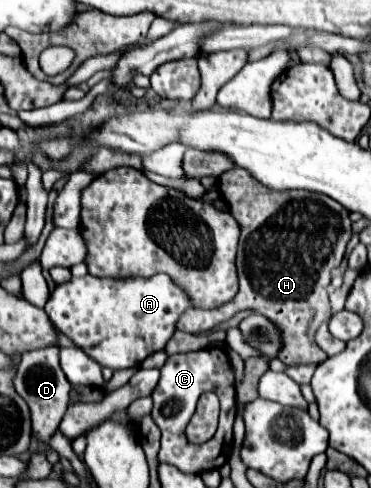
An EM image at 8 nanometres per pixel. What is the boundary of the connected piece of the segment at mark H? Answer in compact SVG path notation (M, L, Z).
M235 167L219 177L219 191L223 193L225 201L233 209L233 217L237 219L241 227L241 237L239 237L239 249L237 249L237 273L239 273L239 291L237 295L225 303L223 307L215 311L199 311L199 309L189 309L187 321L179 321L181 331L189 333L203 333L209 329L215 329L219 323L231 319L235 313L243 309L251 309L255 313L267 315L277 327L281 329L283 335L283 349L279 353L279 359L285 365L319 365L327 359L327 355L317 347L315 343L315 331L323 321L329 319L331 315L331 305L329 305L329 281L331 281L331 271L339 267L347 241L351 239L351 221L349 221L349 211L341 205L335 203L335 199L311 191L297 191L297 189L287 189L287 191L273 191L259 181L255 181L245 169Z

